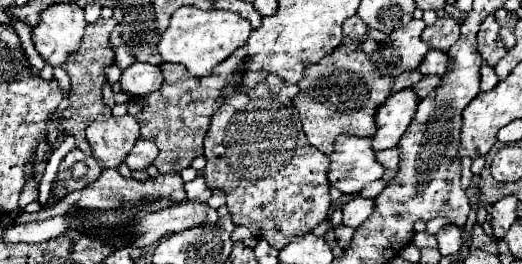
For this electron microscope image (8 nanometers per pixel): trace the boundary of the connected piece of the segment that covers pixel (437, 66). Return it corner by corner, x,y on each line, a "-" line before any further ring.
436,48
428,50
426,58
422,60
422,64
418,66
418,72
422,74
436,74
436,76
444,76
448,66
448,56

